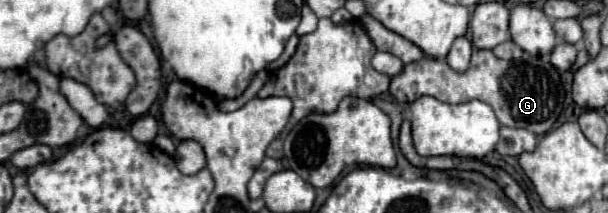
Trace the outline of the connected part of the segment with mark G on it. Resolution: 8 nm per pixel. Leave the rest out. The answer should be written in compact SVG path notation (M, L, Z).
M475 50L467 72L459 74L449 68L445 60L421 58L405 66L403 74L391 78L391 94L411 104L419 96L433 96L447 104L465 104L471 100L483 100L489 104L503 126L525 128L537 136L543 136L557 122L563 108L563 86L559 72L547 58L525 54L519 60L499 60L491 50Z

